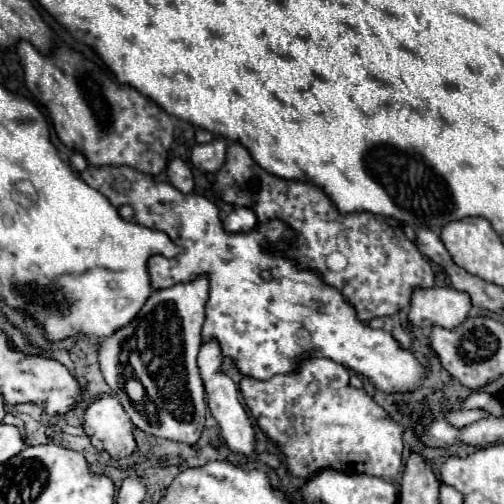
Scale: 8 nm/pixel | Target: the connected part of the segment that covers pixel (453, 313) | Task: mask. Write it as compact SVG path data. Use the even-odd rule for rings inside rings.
M434 286L434 288L414 288L410 298L408 320L422 326L442 326L456 328L470 312L470 296L458 292L452 286Z

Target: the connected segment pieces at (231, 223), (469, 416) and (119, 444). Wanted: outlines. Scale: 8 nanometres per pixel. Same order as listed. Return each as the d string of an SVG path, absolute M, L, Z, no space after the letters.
M234 208L224 220L224 230L226 232L246 234L254 228L256 228L256 214L250 208Z
M476 408L476 410L456 410L456 412L448 412L446 414L446 420L452 424L452 426L458 426L458 428L464 428L472 422L478 422L482 418L488 418L490 412L488 410L482 410L482 408Z
M98 394L82 410L82 428L92 446L106 452L112 460L130 458L138 444L134 438L134 424L124 412L122 404L112 394Z

